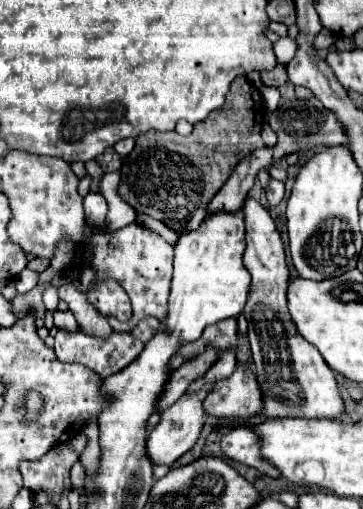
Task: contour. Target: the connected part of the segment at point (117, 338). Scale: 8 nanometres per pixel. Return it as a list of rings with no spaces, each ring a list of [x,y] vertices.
[[[78,328],[76,332],[58,330],[58,334],[54,336],[54,340],[56,340],[54,352],[56,352],[56,356],[58,356],[60,362],[78,362],[78,364],[84,364],[90,370],[94,370],[100,378],[108,378],[108,376],[120,372],[122,368],[126,368],[132,360],[136,360],[136,356],[144,348],[144,344],[140,340],[136,340],[130,332],[114,332],[114,334],[110,334],[104,340],[104,338],[96,338],[96,336],[86,334],[82,328]]]

